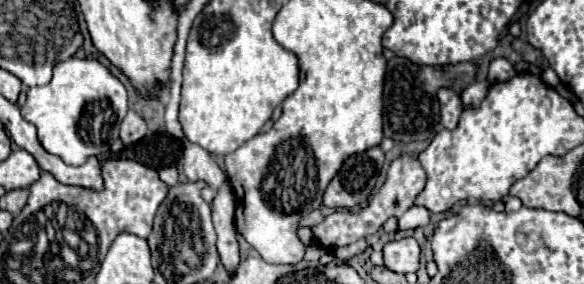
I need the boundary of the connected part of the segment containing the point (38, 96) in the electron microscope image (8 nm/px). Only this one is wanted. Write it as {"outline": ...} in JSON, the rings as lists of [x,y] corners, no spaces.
{"outline":[[[70,58],[54,66],[54,76],[46,86],[28,90],[22,116],[38,128],[38,140],[46,152],[60,156],[66,164],[84,164],[88,156],[110,152],[110,144],[118,138],[120,122],[128,112],[128,94],[124,84],[110,74],[98,60]]]}

